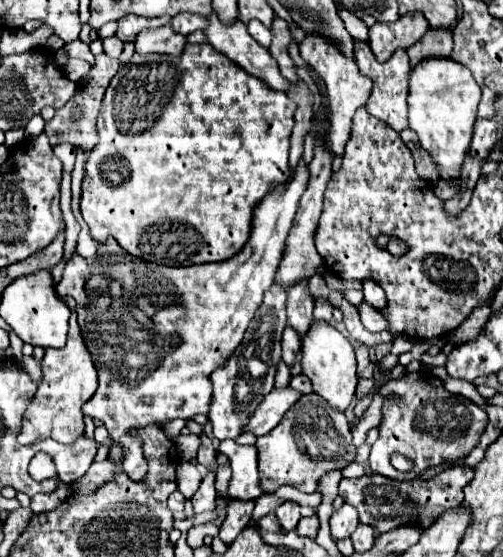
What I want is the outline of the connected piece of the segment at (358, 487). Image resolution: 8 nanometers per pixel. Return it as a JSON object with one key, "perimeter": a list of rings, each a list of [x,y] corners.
{"perimeter":[[[453,466],[443,470],[431,480],[411,480],[411,482],[397,482],[379,474],[369,474],[357,480],[343,478],[339,484],[339,494],[345,498],[347,504],[357,508],[359,520],[363,524],[371,524],[381,532],[387,532],[411,520],[423,520],[423,528],[429,528],[429,524],[433,524],[443,510],[455,508],[463,502],[463,488],[471,482],[471,478],[473,468],[469,466]]]}

